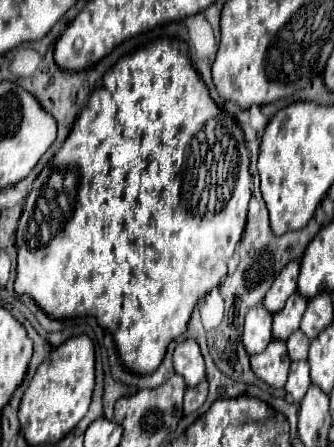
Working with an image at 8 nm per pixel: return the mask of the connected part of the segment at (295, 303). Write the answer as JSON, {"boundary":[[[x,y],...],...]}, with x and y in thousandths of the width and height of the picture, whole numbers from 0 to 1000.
{"boundary":[[[892,653],[874,658],[856,676],[856,685],[820,702],[820,725],[814,725],[814,752],[826,761],[862,761],[862,752],[898,734],[904,702],[916,694],[922,671],[904,667]]]}

